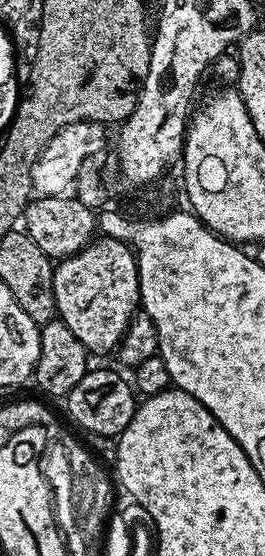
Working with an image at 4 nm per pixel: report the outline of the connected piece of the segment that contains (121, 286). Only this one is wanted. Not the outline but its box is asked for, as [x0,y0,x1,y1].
[54,238,140,356]

